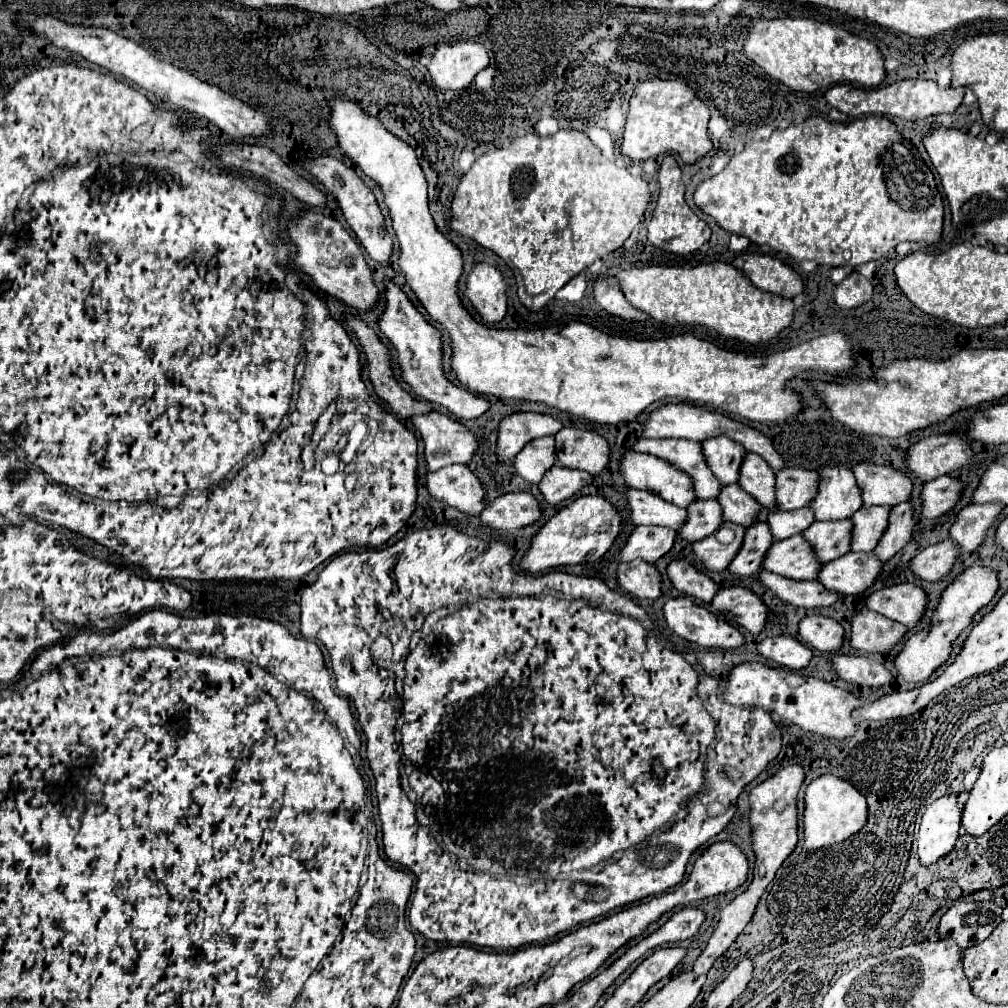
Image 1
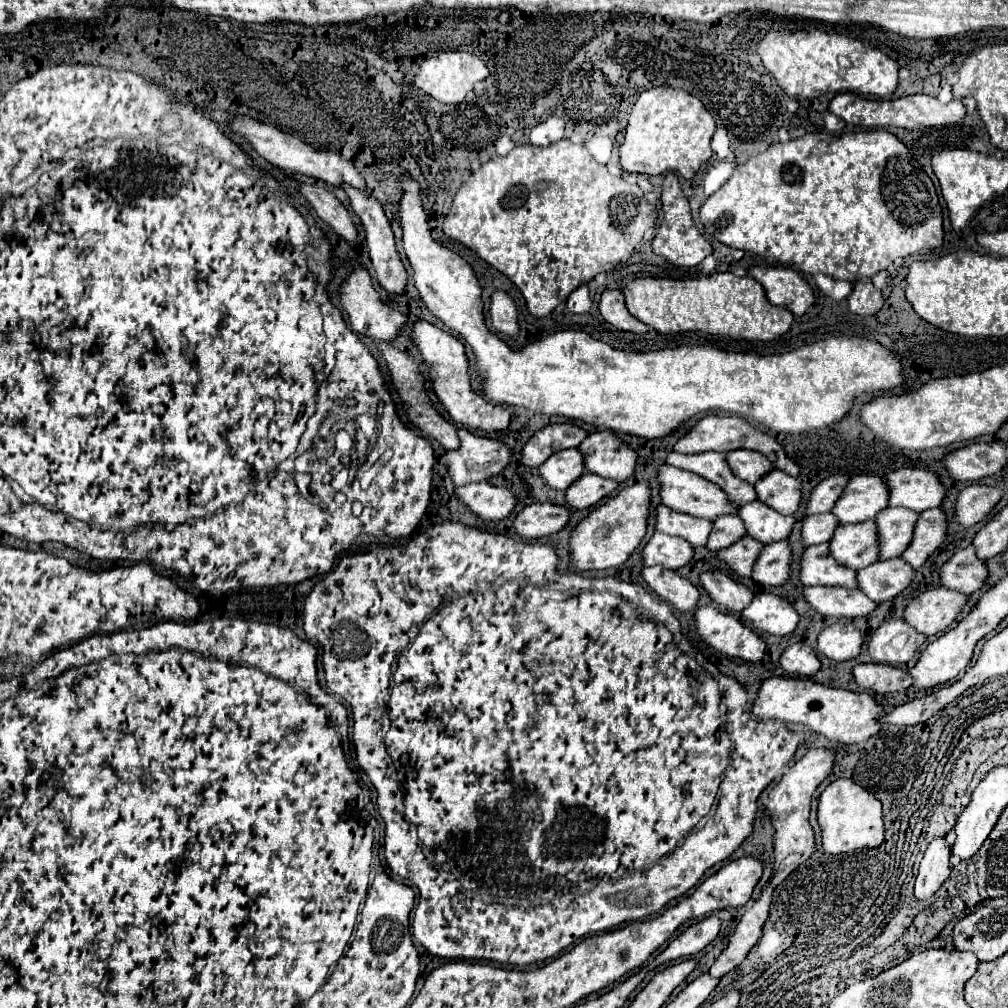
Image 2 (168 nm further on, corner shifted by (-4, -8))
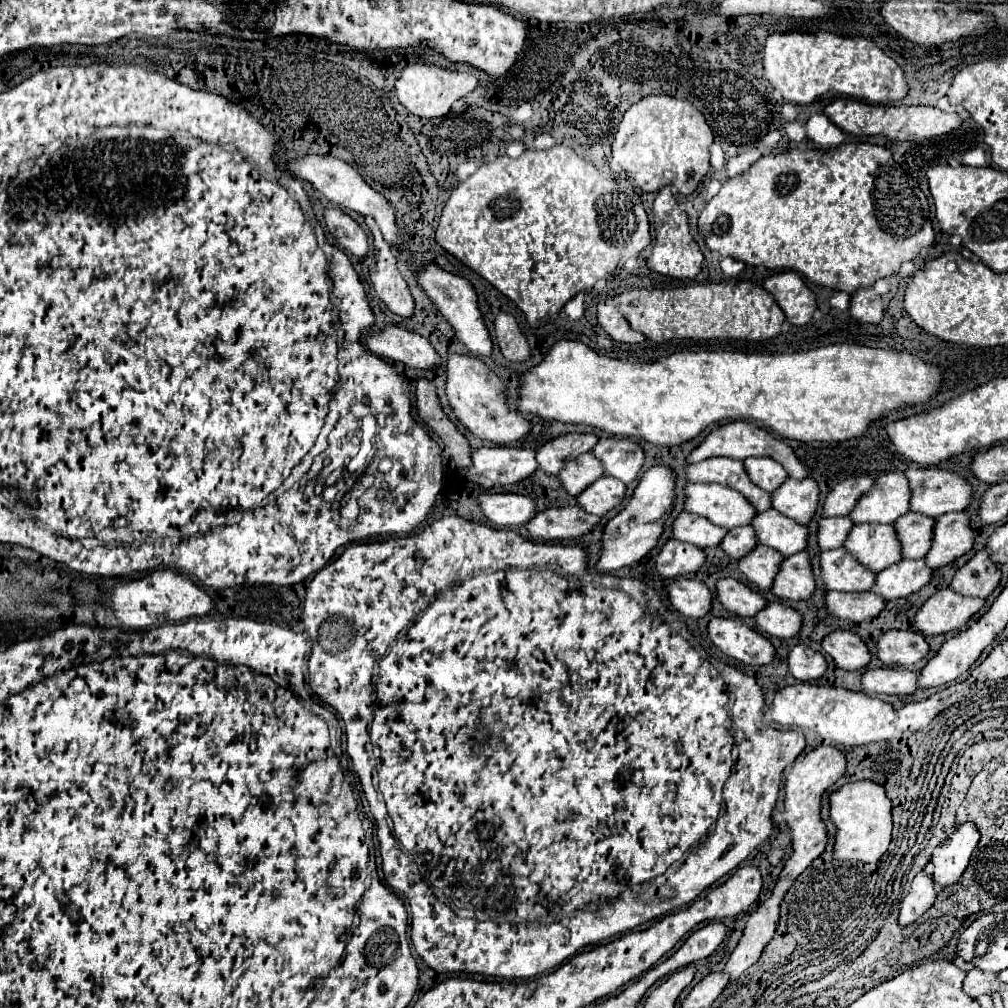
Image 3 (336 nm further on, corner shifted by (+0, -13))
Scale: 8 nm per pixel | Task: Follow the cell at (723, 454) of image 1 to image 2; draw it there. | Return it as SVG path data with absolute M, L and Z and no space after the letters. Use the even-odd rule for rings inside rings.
M733 450L727 452L727 462L731 466L731 470L735 472L735 476L739 476L741 480L755 484L757 480L761 480L763 476L767 476L773 470L773 464L769 464L769 460L765 460L765 456L761 456L759 452L753 450Z

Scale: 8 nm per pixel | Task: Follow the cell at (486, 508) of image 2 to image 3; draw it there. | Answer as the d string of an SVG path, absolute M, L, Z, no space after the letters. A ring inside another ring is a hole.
M481 493L477 503L483 515L497 527L523 525L535 515L535 503L515 493Z

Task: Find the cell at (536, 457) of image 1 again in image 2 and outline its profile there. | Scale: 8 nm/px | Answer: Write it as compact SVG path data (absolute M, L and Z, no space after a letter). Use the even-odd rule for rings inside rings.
M577 448L561 450L539 466L541 478L555 490L567 490L573 480L585 474L585 462Z

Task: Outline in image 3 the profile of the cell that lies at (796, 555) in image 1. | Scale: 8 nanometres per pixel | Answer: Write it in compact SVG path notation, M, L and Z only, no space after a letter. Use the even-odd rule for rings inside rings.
M845 549L821 551L821 581L827 589L859 593L869 591L873 585L873 573L853 561L853 557Z

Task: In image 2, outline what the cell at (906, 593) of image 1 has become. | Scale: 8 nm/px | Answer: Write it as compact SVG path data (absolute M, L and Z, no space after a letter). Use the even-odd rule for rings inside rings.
M931 588L905 608L905 620L921 634L943 632L963 610L967 596L949 588Z

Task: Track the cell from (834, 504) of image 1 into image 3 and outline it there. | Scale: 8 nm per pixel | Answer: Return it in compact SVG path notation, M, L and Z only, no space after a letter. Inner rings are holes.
M885 473L875 479L869 493L865 493L849 519L853 523L893 523L909 509L909 483L903 473Z

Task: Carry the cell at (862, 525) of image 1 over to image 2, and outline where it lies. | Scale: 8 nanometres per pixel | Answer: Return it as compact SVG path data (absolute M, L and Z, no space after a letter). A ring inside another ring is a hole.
M885 508L875 520L881 538L881 560L897 558L913 540L917 512L907 508Z

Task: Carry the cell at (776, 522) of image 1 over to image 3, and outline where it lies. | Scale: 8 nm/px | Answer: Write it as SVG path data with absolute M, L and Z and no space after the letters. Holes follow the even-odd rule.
M829 517L829 519L819 519L819 529L817 529L817 545L819 549L837 549L843 545L847 533L851 531L853 523L849 517Z

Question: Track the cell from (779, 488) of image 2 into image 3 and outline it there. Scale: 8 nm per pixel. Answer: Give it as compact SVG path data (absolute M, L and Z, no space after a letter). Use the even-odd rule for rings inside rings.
M787 477L787 481L771 493L773 509L803 525L807 525L807 521L813 517L817 501L819 501L819 487L811 477L801 481Z

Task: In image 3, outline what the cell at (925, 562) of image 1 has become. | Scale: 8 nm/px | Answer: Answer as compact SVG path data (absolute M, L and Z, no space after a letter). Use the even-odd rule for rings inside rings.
M977 551L963 567L957 569L951 589L967 597L989 597L991 591L999 585L1001 571L995 563L989 561L989 551Z

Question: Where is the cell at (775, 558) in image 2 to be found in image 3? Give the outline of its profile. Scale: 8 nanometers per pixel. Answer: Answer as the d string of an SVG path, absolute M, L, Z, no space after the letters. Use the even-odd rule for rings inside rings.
M799 551L781 561L771 589L773 589L773 595L791 599L791 601L809 599L813 595L815 579L811 573L807 551Z

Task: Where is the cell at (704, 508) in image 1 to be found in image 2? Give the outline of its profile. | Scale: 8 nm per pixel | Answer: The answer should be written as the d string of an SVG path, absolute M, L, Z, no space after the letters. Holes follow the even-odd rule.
M719 516L713 524L713 532L707 540L707 548L713 552L719 552L723 548L729 548L741 536L745 536L745 524L741 524L739 516Z

